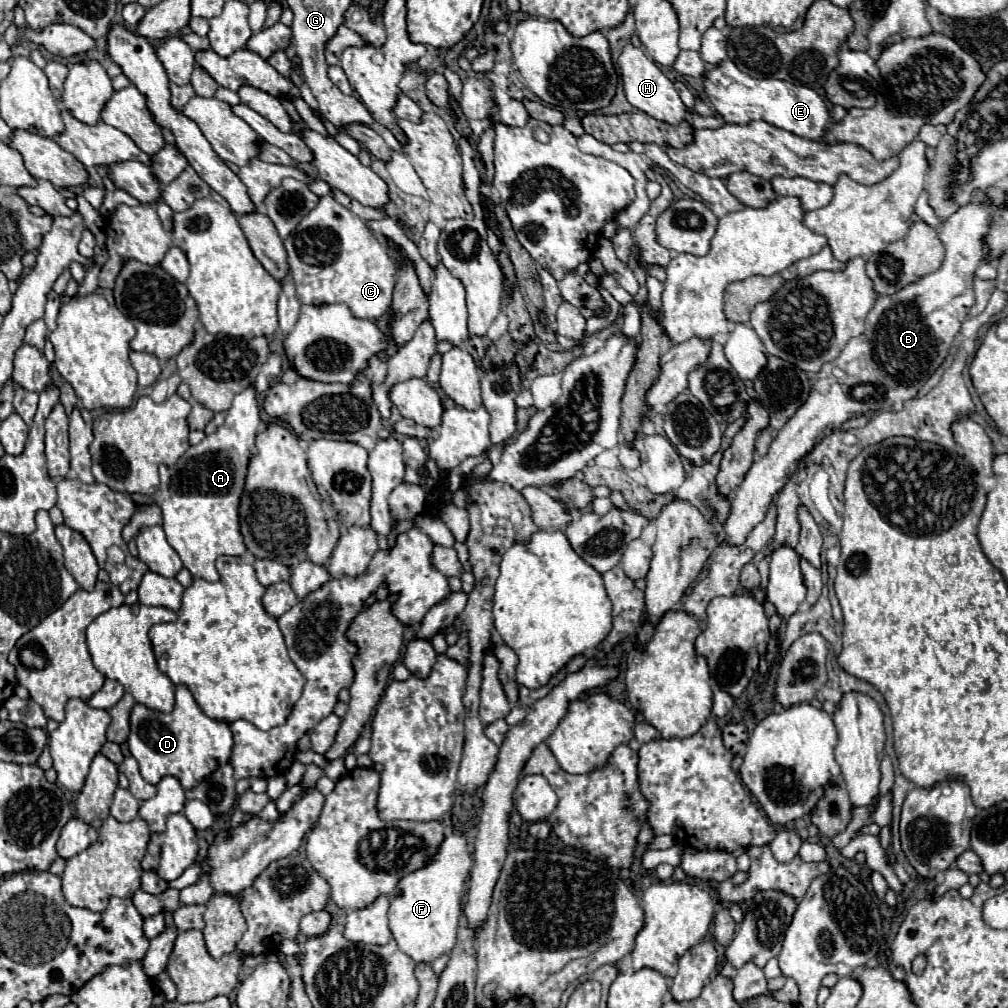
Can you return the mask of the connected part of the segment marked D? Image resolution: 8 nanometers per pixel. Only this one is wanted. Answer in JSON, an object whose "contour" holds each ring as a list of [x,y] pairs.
{"contour":[[[185,684],[175,688],[175,708],[167,712],[151,710],[143,704],[135,704],[131,710],[131,732],[127,738],[129,752],[139,762],[139,770],[145,782],[157,784],[163,776],[175,776],[185,790],[193,788],[209,776],[219,764],[225,764],[231,756],[233,738],[229,724],[213,720],[197,706]]]}

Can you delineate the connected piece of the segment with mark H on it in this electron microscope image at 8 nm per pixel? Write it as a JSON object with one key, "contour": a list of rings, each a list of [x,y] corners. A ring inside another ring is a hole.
{"contour":[[[627,44],[619,56],[619,68],[621,68],[625,96],[637,110],[667,124],[681,124],[683,120],[687,120],[689,116],[687,106],[681,102],[677,90],[673,88],[673,82],[659,70],[659,66],[645,54],[643,48],[635,48],[633,44]]]}

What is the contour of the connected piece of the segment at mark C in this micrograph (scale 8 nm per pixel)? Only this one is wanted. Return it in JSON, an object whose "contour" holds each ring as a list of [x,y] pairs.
{"contour":[[[321,196],[319,204],[297,224],[283,242],[289,274],[301,304],[345,302],[357,318],[377,320],[391,306],[395,262],[365,222],[341,206],[333,196]]]}

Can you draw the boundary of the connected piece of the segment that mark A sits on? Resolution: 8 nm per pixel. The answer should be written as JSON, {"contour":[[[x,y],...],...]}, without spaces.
{"contour":[[[253,386],[245,388],[233,398],[231,408],[227,410],[225,422],[209,436],[205,436],[199,444],[191,446],[175,466],[159,466],[159,492],[157,492],[157,504],[163,512],[163,530],[167,534],[167,542],[173,546],[173,550],[179,554],[183,566],[195,576],[209,582],[215,582],[219,578],[215,570],[215,560],[221,554],[227,556],[241,556],[245,552],[243,536],[239,532],[239,496],[243,494],[243,476],[247,472],[247,460],[251,454],[255,454],[255,436],[259,432],[261,418],[259,418],[259,404]]]}

